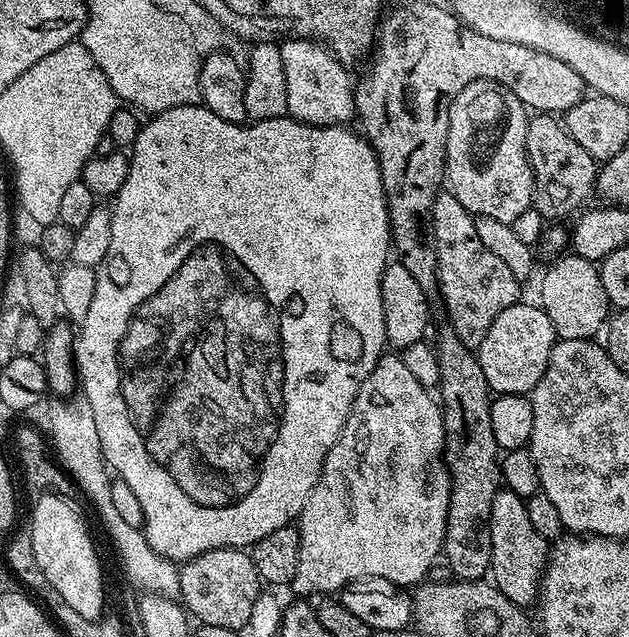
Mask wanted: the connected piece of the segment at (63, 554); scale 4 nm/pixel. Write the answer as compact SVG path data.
M43 494L31 512L29 531L33 542L33 558L41 566L41 574L86 620L98 620L103 612L103 568L95 553L95 544L87 533L87 524L73 505L59 494Z

